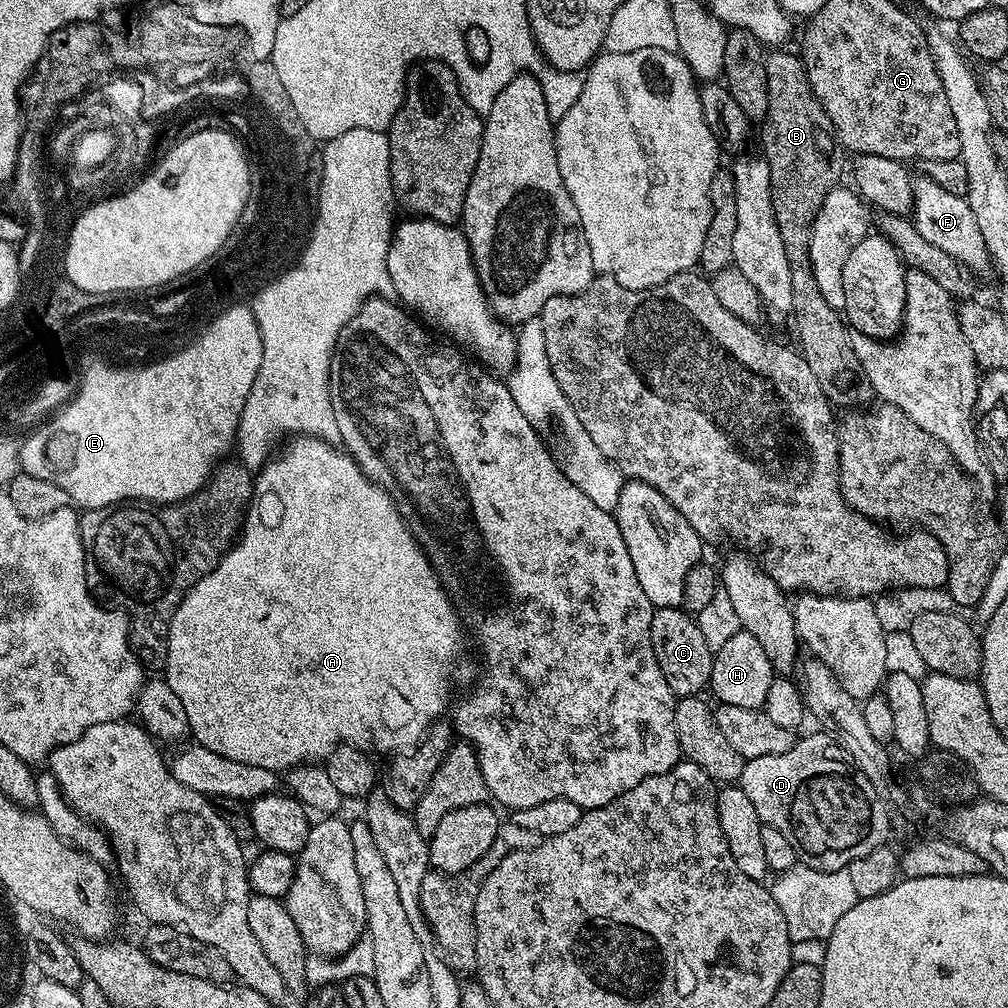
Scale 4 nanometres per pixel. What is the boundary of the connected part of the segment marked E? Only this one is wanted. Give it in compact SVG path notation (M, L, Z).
M233 311L220 320L208 335L204 336L199 347L187 355L180 356L180 360L174 360L173 364L160 364L160 368L124 368L128 366L105 366L98 370L84 372L84 381L80 389L59 409L47 422L41 423L31 433L28 441L20 444L19 471L25 476L42 478L42 482L54 482L54 486L62 486L66 490L69 501L81 509L110 508L121 502L147 502L149 504L175 504L178 500L186 500L199 492L208 483L213 468L217 467L221 458L227 457L233 451L236 443L236 431L238 422L242 418L242 406L246 406L246 398L250 394L250 386L254 386L254 378L258 374L258 366L261 365L262 338L258 330L258 322L254 316L248 316L248 312Z

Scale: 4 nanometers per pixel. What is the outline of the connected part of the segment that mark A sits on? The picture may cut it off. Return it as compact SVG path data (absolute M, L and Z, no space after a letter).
M298 436L289 439L283 447L269 459L263 468L259 469L258 475L255 477L252 503L248 505L248 510L244 514L244 523L236 543L228 549L228 553L220 560L218 567L210 570L210 574L202 577L184 595L184 601L180 603L176 613L172 615L170 630L168 631L168 657L162 669L163 675L168 681L170 690L174 690L174 694L178 694L178 699L182 701L182 707L186 709L186 722L191 739L206 750L214 750L214 754L222 754L222 758L230 758L234 762L246 762L248 766L262 766L263 769L284 774L289 768L296 767L297 764L323 761L339 744L349 744L355 748L361 748L363 752L369 754L377 754L376 752L407 753L420 743L420 739L424 737L428 727L441 719L449 707L448 679L456 672L456 663L460 660L460 651L464 648L464 636L466 637L462 621L456 615L456 609L452 607L452 601L449 600L447 592L440 584L440 579L437 578L436 572L432 569L428 556L420 549L418 542L404 525L400 511L396 509L396 503L390 498L390 494L379 488L373 480L366 478L366 474L352 461L347 452L341 450L336 444L328 444L325 440L319 440L313 436Z

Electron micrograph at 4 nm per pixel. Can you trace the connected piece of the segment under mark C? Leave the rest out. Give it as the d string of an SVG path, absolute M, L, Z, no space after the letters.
M683 607L655 609L650 622L650 638L662 678L666 678L666 686L670 686L677 698L700 696L703 688L705 691L711 685L714 652L706 646L706 638L702 638L702 630L698 630L693 613L684 611Z

